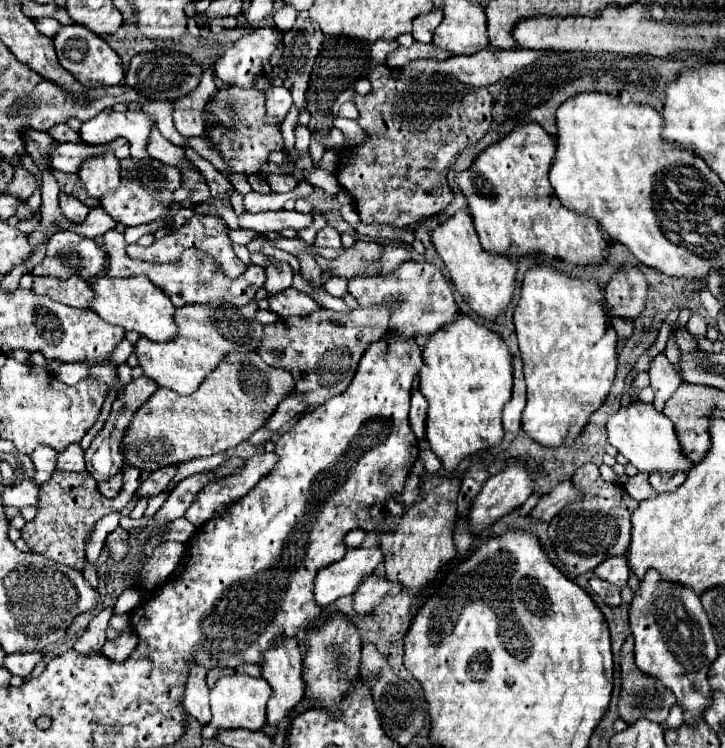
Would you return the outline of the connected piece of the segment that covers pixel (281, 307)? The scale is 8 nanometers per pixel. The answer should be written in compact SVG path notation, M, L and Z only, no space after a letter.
M288 288L288 290L282 290L278 294L272 294L272 296L268 296L268 302L270 302L270 310L280 314L280 316L310 314L312 310L320 308L312 298L298 292L296 288Z

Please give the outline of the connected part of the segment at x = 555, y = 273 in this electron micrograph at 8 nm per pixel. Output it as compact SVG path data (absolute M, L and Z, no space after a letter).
M534 264L522 282L520 298L514 310L514 328L524 362L528 402L522 412L522 428L532 440L544 446L572 444L586 426L590 414L598 410L610 392L616 374L616 330L610 326L612 316L604 308L604 290L596 280L572 278L552 266Z

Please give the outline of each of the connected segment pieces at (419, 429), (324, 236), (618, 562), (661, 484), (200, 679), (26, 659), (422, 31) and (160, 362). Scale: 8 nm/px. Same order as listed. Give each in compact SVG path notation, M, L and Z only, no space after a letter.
M414 390L412 394L412 408L410 408L410 426L418 440L426 438L426 398Z
M332 226L324 227L316 235L316 246L320 246L320 248L326 248L326 246L340 248L342 246L340 244L340 232L334 230Z
M612 556L612 558L606 558L596 570L594 574L598 578L604 578L616 586L624 586L628 576L630 576L630 568L628 568L628 560L626 556Z
M654 472L650 474L650 484L656 492L672 492L686 480L686 474L680 472Z
M188 662L188 678L184 684L184 696L182 696L182 706L186 710L186 714L194 716L200 724L208 724L210 722L210 704L208 704L208 686L206 686L206 668L196 664L196 662Z
M42 652L40 654L10 654L6 656L4 666L10 670L10 674L26 678L32 672L32 668L40 662L40 658L42 658Z
M430 10L426 14L420 14L414 20L414 30L412 30L414 40L418 40L418 42L430 42L432 34L438 28L440 22L442 22L442 10Z
M214 302L180 306L174 314L178 336L168 342L152 342L148 338L140 338L134 346L138 366L142 368L144 376L154 380L158 386L168 386L178 394L192 394L206 378L206 374L216 368L224 354L232 350L256 350L262 338L262 324L254 320L256 310L256 302L246 306L216 306Z

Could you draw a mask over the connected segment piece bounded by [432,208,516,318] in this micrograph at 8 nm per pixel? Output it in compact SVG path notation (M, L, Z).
M462 208L454 216L450 216L444 224L436 226L432 230L432 244L442 262L446 264L452 284L474 312L478 312L484 318L496 318L510 304L514 292L516 264L512 264L514 260L510 256L496 256L480 246L468 210Z

